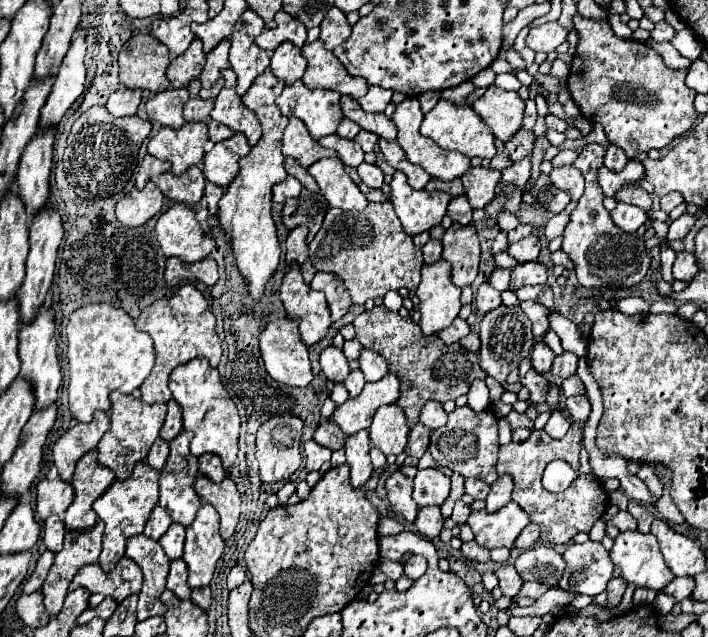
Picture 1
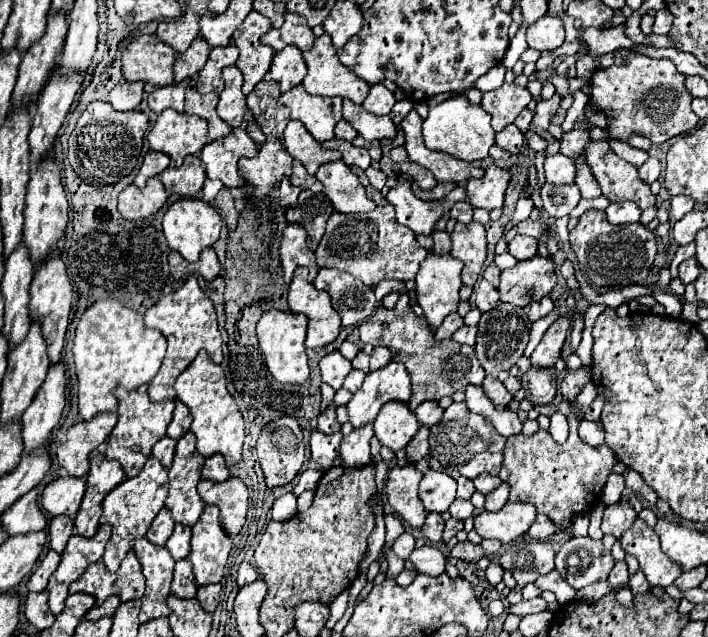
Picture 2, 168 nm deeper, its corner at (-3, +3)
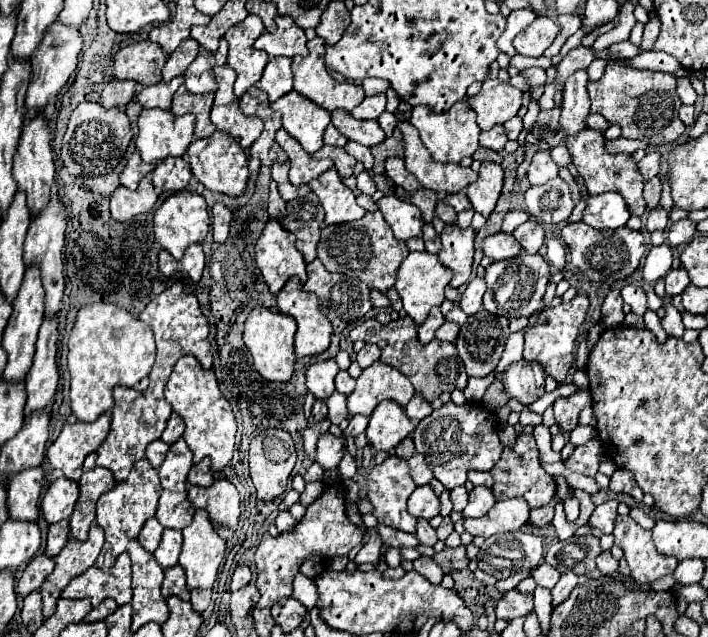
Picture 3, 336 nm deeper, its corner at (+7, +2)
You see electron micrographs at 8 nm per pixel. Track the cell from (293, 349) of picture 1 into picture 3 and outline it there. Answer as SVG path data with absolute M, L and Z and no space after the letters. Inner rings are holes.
M255 307L247 321L243 341L253 355L253 365L261 377L267 381L289 381L293 377L295 367L295 351L293 351L293 337L295 337L295 321L289 315L279 311L269 311L267 307Z

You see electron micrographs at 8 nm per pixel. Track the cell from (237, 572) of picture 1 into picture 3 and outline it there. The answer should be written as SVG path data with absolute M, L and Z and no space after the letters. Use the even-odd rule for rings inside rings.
M239 565L231 577L231 591L241 589L243 585L247 585L251 581L251 571L247 565Z

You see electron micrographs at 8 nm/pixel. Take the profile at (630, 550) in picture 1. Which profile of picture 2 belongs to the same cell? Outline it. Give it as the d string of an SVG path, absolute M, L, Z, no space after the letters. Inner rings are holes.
M637 518L635 524L621 536L621 544L627 554L633 554L639 560L639 566L651 586L665 588L673 584L675 578L683 572L677 562L669 560L669 556L663 554L659 536L641 518Z

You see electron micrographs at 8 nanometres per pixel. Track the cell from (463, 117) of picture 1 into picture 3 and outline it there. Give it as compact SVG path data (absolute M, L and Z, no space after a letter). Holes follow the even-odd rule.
M457 101L447 113L431 113L429 107L413 107L411 123L419 129L421 141L429 155L439 163L459 163L463 157L473 155L479 147L479 125L473 109L465 101Z

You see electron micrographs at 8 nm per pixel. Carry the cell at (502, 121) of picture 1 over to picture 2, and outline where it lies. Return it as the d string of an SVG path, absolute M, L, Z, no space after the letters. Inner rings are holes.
M505 82L501 88L483 94L481 108L491 114L493 130L499 132L505 126L509 126L519 116L519 112L527 108L529 102L531 102L531 94L527 88Z

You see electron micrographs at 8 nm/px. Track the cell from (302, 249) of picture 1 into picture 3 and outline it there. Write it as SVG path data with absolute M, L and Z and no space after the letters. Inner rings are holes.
M271 219L265 225L255 245L255 261L271 293L279 293L285 281L293 275L297 275L301 283L307 281L305 259L295 247L295 237L283 229L277 219Z

